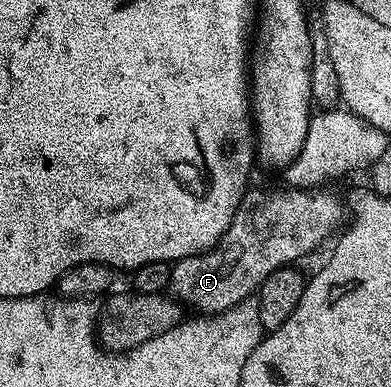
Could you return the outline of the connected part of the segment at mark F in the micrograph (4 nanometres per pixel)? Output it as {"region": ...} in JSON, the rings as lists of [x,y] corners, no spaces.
{"region":[[[282,187],[278,192],[246,191],[221,241],[198,256],[188,256],[172,265],[168,291],[182,305],[190,304],[201,314],[226,312],[254,295],[275,270],[301,262],[297,260],[315,251],[336,230],[341,210],[343,214],[341,196],[319,192],[323,190]]]}

